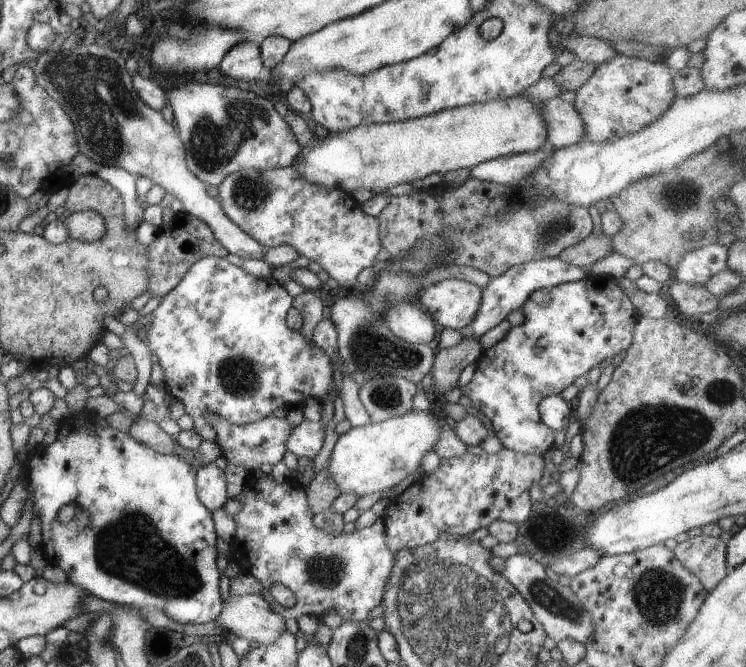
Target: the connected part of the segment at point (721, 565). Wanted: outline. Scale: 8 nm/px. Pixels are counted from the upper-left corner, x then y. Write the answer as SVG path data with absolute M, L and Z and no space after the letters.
M703 533L679 542L671 551L681 566L699 579L708 593L728 573L726 542Z

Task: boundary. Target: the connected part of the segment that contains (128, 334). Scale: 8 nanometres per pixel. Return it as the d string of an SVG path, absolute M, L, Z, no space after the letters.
M128 326L127 331L120 338L124 342L123 348L129 350L129 355L133 357L136 366L136 381L132 386L132 391L137 396L141 396L148 384L152 364L149 359L150 350L144 339L138 337L137 332L139 332L139 328Z

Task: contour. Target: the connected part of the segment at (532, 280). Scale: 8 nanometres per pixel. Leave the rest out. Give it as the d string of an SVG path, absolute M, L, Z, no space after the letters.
M545 257L534 261L527 261L508 268L502 275L492 277L492 279L481 285L481 300L479 308L473 317L473 320L464 326L460 332L460 338L477 337L499 324L505 316L513 310L517 310L519 306L527 300L527 297L536 290L542 288L553 288L558 284L568 283L571 281L581 280L588 272L581 270L573 262L555 257Z

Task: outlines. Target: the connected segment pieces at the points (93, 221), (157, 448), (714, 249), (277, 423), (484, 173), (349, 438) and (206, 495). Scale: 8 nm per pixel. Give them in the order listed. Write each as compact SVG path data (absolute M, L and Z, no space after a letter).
M94 209L69 211L63 216L63 219L69 239L91 242L102 237L105 232L103 215Z
M138 416L135 422L131 423L128 433L141 444L148 446L155 452L171 455L175 444L174 436L167 435L154 421Z
M719 243L686 252L672 271L672 280L703 285L715 273L726 268L728 249Z
M209 413L204 414L206 423L213 427L216 432L216 444L219 447L220 455L227 463L241 465L249 472L259 468L261 464L272 464L281 461L286 451L286 440L294 427L285 417L277 418L267 415L258 421L236 425L228 423L228 420L216 418Z
M544 142L539 148L517 154L501 155L471 167L469 177L500 185L518 186L555 149Z
M413 410L378 423L367 422L351 427L337 437L327 462L328 475L331 475L332 483L339 487L340 493L355 493L358 498L378 490L387 491L408 474L420 470L422 456L434 450L439 431L439 423L431 412Z
M215 463L196 469L195 488L199 502L210 512L222 507L228 499L224 472Z

